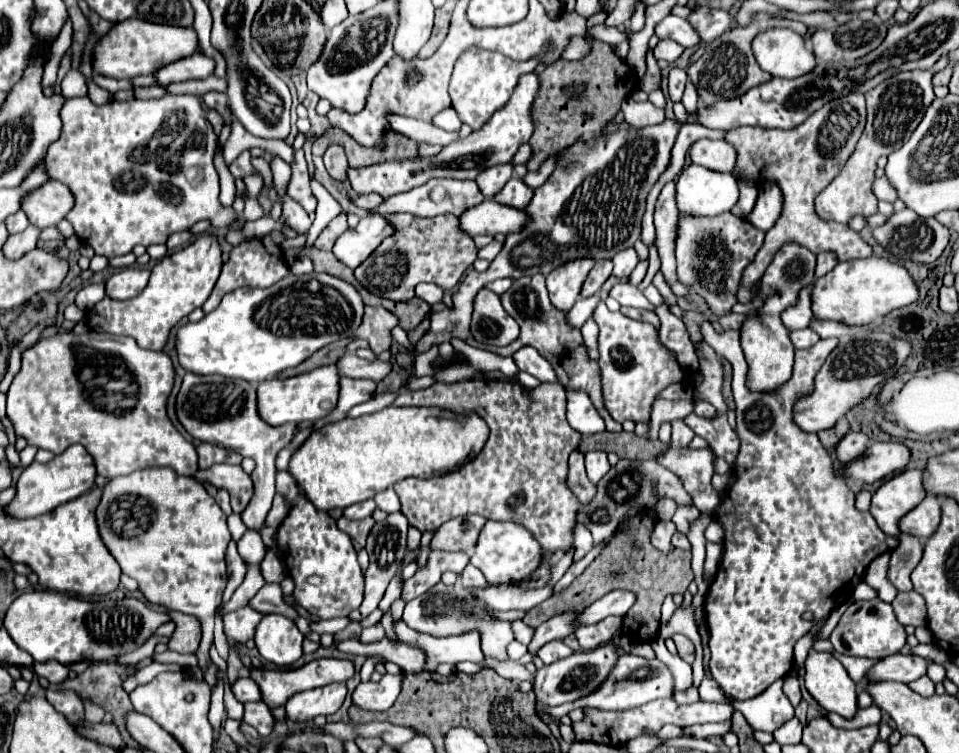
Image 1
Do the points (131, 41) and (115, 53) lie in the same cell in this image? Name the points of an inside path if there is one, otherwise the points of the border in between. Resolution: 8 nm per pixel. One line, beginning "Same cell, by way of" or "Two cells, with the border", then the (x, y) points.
Same cell, by way of (124, 47)

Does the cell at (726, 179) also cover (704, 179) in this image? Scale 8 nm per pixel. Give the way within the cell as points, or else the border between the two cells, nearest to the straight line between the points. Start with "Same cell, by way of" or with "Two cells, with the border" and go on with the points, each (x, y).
Same cell, by way of (715, 182)

